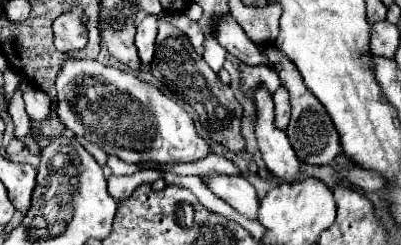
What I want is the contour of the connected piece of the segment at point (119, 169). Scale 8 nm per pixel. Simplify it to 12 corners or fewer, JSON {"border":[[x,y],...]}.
{"border":[[107,155],[107,167],[115,175],[131,175],[141,165],[127,165],[115,155]]}

